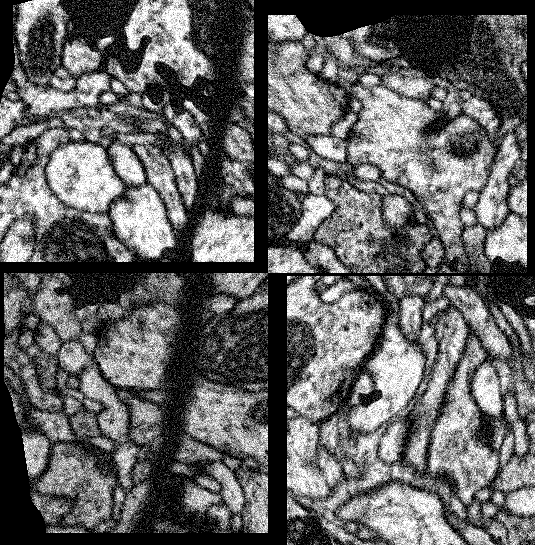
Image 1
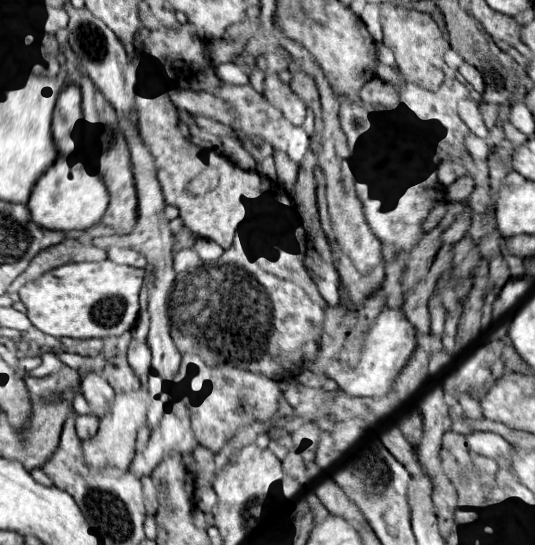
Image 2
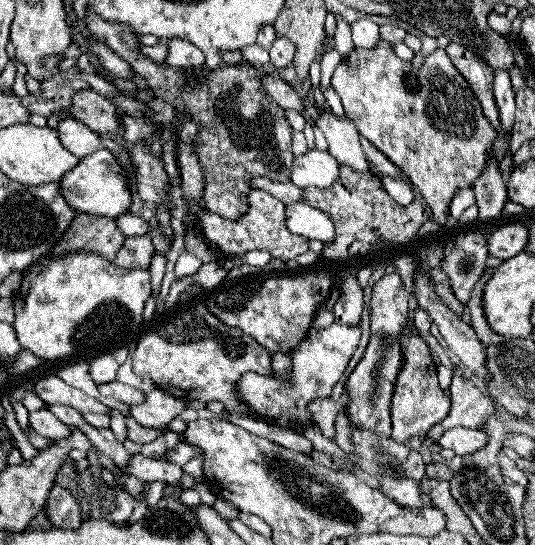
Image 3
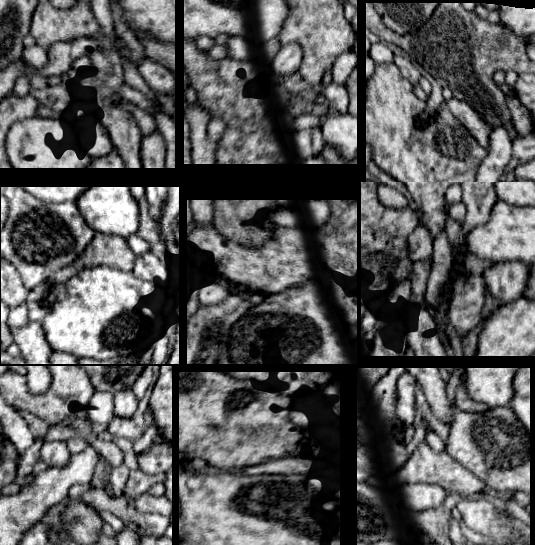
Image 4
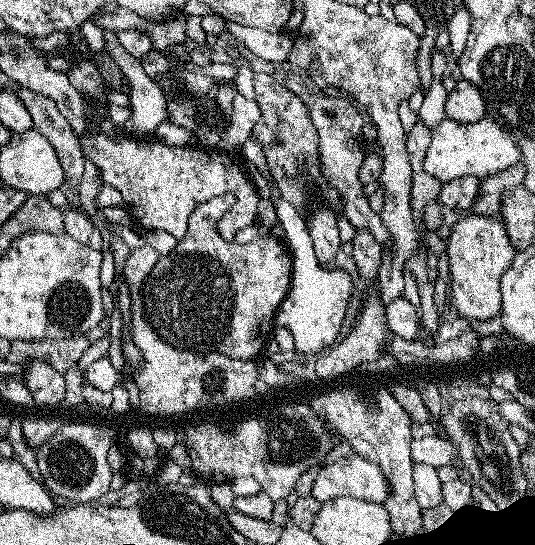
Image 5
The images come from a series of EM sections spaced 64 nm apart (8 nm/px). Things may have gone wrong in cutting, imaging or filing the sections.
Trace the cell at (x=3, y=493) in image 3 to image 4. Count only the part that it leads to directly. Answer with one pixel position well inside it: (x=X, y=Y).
(x=13, y=516)

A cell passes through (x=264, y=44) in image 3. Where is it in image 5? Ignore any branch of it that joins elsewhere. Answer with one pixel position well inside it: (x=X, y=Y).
(x=194, y=27)

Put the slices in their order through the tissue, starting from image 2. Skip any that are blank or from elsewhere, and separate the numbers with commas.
2, 5, 1, 4, 3

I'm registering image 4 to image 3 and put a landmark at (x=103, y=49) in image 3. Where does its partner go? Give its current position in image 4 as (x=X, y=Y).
(x=136, y=48)

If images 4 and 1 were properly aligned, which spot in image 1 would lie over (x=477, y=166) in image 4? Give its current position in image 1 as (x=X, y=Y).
(x=487, y=167)

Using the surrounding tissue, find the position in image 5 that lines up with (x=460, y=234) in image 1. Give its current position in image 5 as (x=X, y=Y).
(x=402, y=148)

